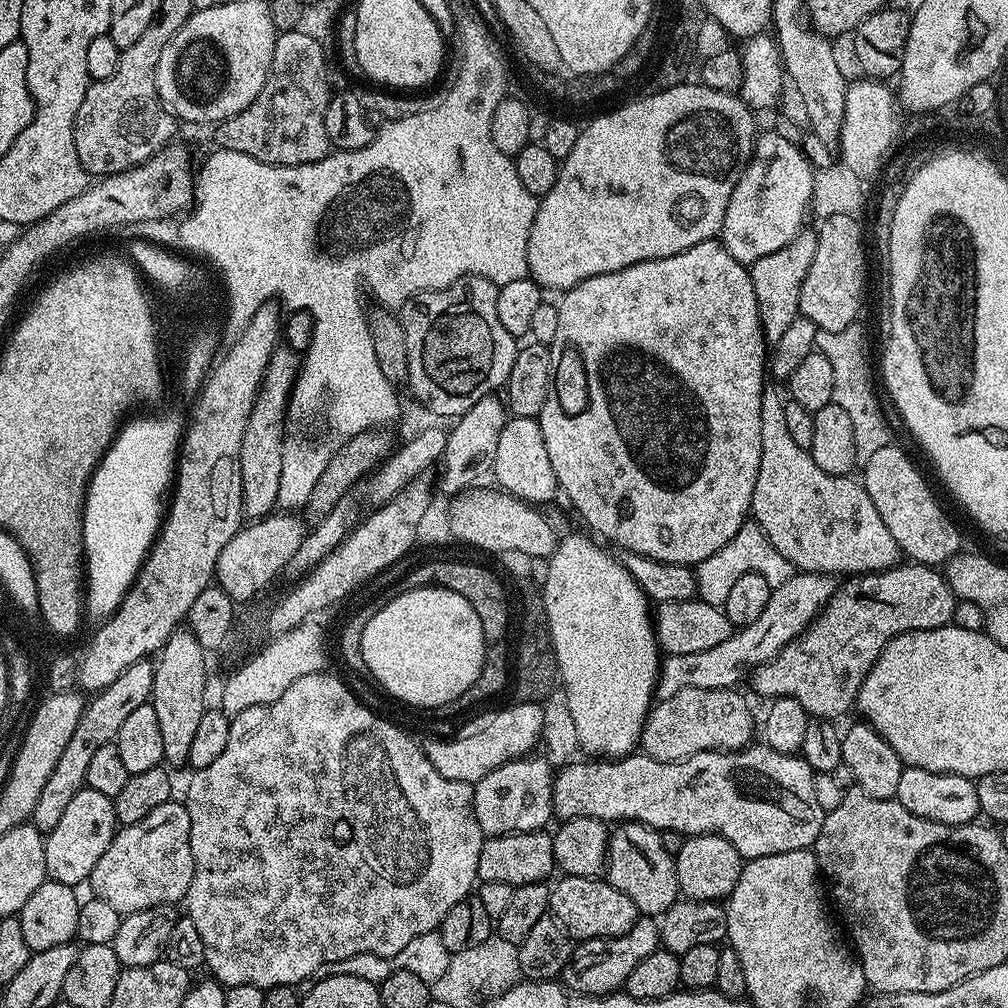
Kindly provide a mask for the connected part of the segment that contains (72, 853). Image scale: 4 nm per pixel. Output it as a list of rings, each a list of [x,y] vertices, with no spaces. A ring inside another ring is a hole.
[[[88,787],[70,798],[58,826],[54,826],[54,830],[47,832],[44,838],[47,879],[80,886],[83,880],[85,883],[91,877],[94,866],[98,866],[98,858],[106,854],[106,849],[118,831],[112,802],[113,797],[98,794],[98,790]]]

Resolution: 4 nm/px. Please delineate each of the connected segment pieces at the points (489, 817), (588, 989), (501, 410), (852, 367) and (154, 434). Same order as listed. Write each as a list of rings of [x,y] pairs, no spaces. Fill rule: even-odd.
[[[536,754],[522,760],[511,760],[486,774],[486,778],[474,785],[474,814],[478,818],[478,826],[485,837],[505,836],[511,832],[538,832],[545,827],[548,819],[553,819],[552,811],[552,781],[554,768],[546,759]]]
[[[641,916],[634,922],[634,926],[630,926],[626,934],[618,938],[594,938],[583,941],[566,962],[562,983],[569,992],[581,996],[606,996],[619,993],[626,978],[630,978],[630,970],[634,970],[634,966],[638,966],[638,962],[642,962],[646,954],[655,952],[659,947],[661,947],[659,923],[651,916]]]
[[[493,394],[474,402],[455,421],[453,428],[447,429],[446,450],[439,465],[438,492],[447,498],[455,498],[461,492],[479,485],[485,475],[491,473],[494,466],[494,454],[498,454],[498,437],[501,436],[506,419],[506,404],[499,395]]]
[[[857,322],[846,326],[846,330],[837,332],[821,332],[816,334],[815,351],[830,358],[830,366],[834,369],[834,394],[832,399],[850,417],[854,425],[854,450],[857,461],[863,462],[874,454],[874,450],[882,450],[893,439],[893,429],[888,423],[885,405],[880,405],[880,396],[872,385],[872,372],[868,369],[868,352],[864,349],[863,323]]]
[[[144,416],[141,420],[129,419],[116,434],[108,452],[100,460],[100,465],[96,468],[92,476],[92,483],[88,485],[88,499],[84,501],[84,554],[86,557],[86,612],[90,617],[93,616],[96,622],[103,622],[108,617],[113,616],[116,608],[122,601],[124,595],[131,588],[140,572],[140,565],[143,564],[145,556],[148,555],[161,527],[162,517],[166,512],[166,497],[170,492],[170,485],[174,480],[174,473],[178,468],[178,453],[182,447],[182,424],[176,420],[163,420],[160,416]]]

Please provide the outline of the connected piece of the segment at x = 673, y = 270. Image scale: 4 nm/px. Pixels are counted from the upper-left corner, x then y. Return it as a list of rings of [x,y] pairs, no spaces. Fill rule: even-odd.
[[[713,238],[706,242],[698,242],[694,246],[690,246],[690,250],[679,252],[670,258],[638,262],[634,266],[626,266],[622,270],[614,270],[610,274],[598,274],[594,278],[586,278],[586,282],[567,289],[561,296],[564,297],[558,300],[558,331],[555,332],[554,342],[550,346],[552,353],[552,388],[548,392],[546,402],[542,406],[538,417],[542,438],[546,438],[546,450],[550,454],[550,466],[554,466],[554,474],[556,475],[559,491],[563,495],[564,492],[568,495],[568,500],[576,507],[577,514],[593,528],[591,531],[597,537],[605,536],[609,540],[609,542],[607,541],[609,545],[617,544],[620,550],[624,552],[633,552],[639,556],[654,558],[658,562],[674,562],[675,564],[697,566],[704,559],[710,558],[715,551],[721,550],[738,534],[739,528],[743,526],[746,517],[751,513],[754,486],[758,482],[758,470],[760,469],[760,459],[762,458],[762,398],[766,391],[766,385],[764,385],[766,364],[764,368],[764,359],[767,356],[769,359],[770,348],[764,339],[762,322],[758,318],[758,298],[754,298],[754,282],[752,281],[751,271],[745,265],[738,263],[724,248],[719,239]]]

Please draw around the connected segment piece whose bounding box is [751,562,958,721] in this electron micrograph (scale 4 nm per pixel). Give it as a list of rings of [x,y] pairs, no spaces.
[[[901,562],[884,572],[857,574],[845,579],[820,611],[816,621],[798,639],[787,644],[770,662],[761,664],[751,673],[752,688],[760,696],[775,698],[789,696],[794,702],[802,702],[809,717],[835,721],[853,711],[856,695],[874,662],[882,650],[898,634],[913,630],[946,628],[952,624],[954,606],[958,597],[952,593],[943,571],[915,562]]]

